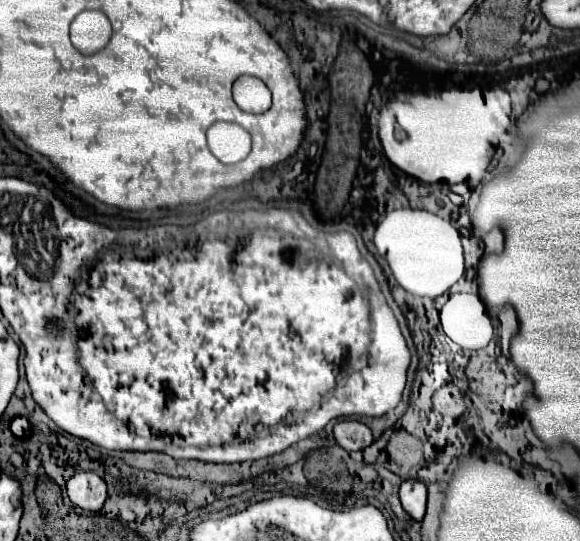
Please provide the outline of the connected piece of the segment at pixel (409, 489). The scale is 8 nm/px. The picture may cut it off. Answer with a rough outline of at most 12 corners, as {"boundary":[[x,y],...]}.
{"boundary":[[416,479],[400,485],[400,503],[414,521],[426,511],[426,485]]}

